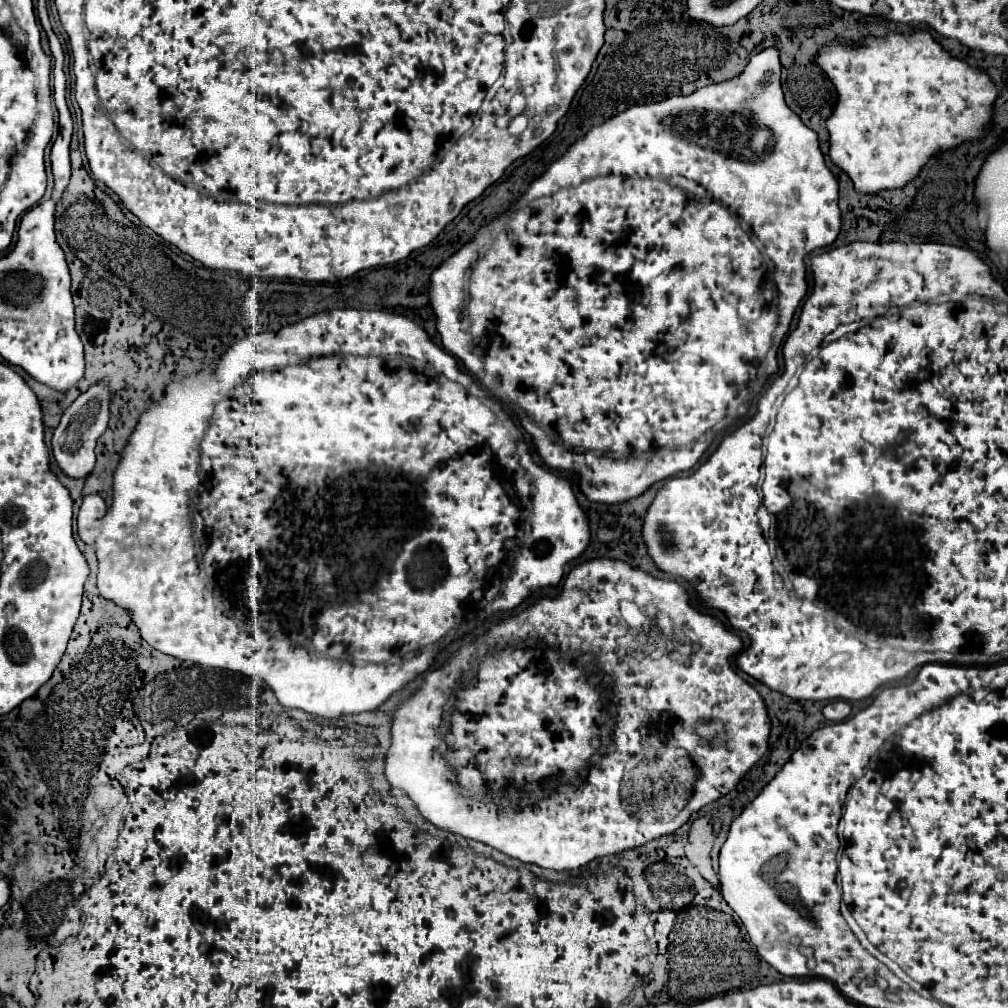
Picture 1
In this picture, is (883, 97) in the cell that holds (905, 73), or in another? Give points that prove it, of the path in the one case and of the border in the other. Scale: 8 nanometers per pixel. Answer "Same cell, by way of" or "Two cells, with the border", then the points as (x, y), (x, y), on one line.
Same cell, by way of (888, 92)

